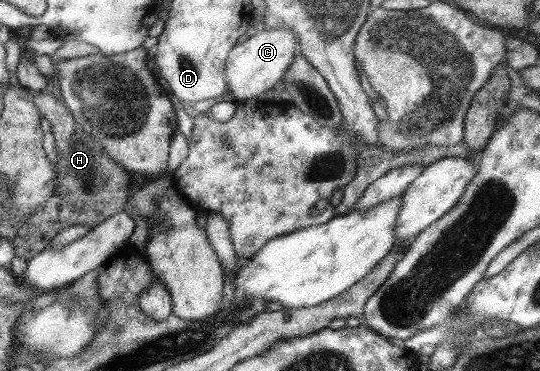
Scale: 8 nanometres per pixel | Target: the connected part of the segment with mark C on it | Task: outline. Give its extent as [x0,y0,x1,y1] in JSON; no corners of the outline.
[224,27,297,104]

